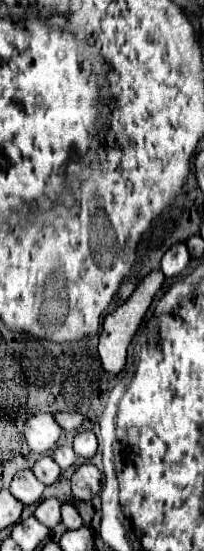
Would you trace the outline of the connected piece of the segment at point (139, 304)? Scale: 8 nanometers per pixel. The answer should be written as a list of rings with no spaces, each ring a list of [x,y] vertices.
[[[153,271],[151,275],[147,275],[141,285],[135,289],[135,293],[129,297],[129,301],[125,301],[119,309],[115,309],[111,315],[107,315],[103,319],[103,331],[99,335],[99,357],[101,357],[101,363],[103,363],[103,369],[107,373],[119,373],[123,367],[125,367],[125,361],[127,361],[127,347],[133,339],[133,335],[137,333],[137,327],[141,325],[149,305],[153,303],[153,297],[157,295],[157,291],[163,287],[163,281],[165,281],[165,275],[161,271]]]

